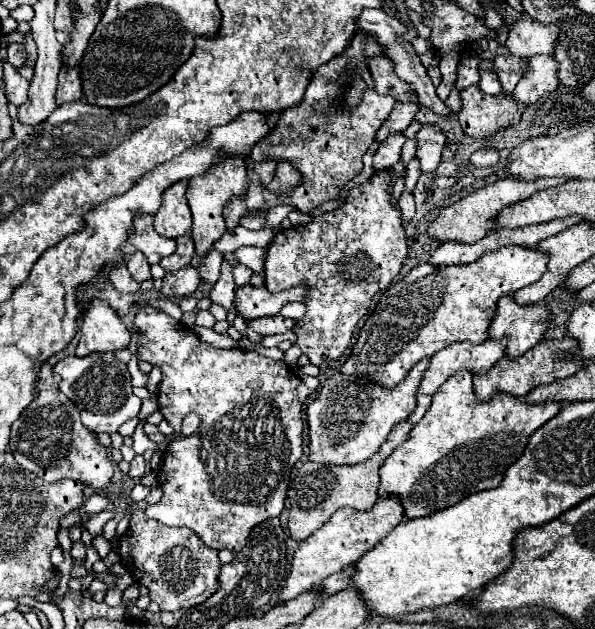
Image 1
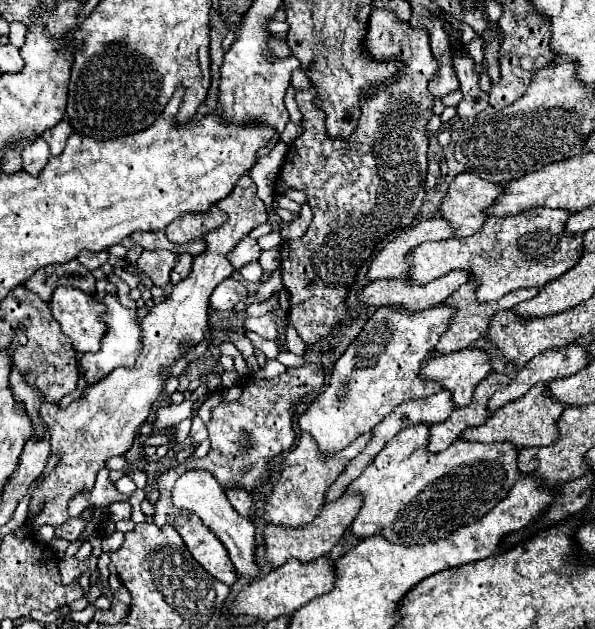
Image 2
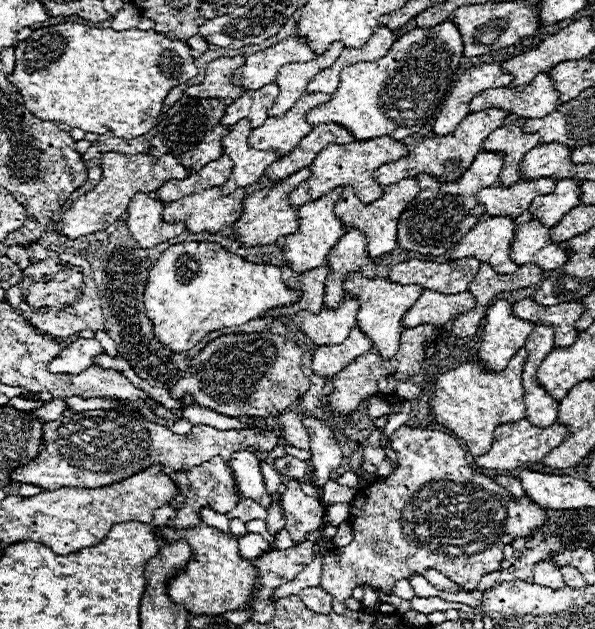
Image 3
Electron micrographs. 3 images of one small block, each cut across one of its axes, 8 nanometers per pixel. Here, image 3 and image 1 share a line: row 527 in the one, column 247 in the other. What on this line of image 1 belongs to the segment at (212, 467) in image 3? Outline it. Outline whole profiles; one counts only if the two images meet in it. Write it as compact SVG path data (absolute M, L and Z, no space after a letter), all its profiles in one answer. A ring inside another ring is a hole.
M226 156L224 160L216 162L204 176L194 176L190 178L190 186L186 192L190 210L192 210L192 240L196 246L196 254L200 258L204 258L214 242L218 242L224 232L226 232L226 224L224 224L224 204L228 204L228 200L232 200L232 196L242 196L244 188L248 188L248 168L244 164L244 160L236 158L236 156Z

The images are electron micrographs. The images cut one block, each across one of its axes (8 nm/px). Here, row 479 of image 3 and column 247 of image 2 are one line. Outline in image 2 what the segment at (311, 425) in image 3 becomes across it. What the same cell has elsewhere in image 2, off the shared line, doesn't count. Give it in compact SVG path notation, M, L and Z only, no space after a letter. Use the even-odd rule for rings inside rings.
M268 314L254 318L254 316L246 316L244 318L244 328L250 332L256 332L258 336L266 338L266 340L276 340L276 322L274 318Z

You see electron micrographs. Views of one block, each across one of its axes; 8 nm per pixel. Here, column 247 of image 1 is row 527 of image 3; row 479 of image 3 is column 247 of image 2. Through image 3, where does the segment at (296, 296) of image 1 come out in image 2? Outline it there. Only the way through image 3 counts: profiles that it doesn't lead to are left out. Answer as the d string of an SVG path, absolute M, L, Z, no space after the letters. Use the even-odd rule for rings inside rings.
M226 278L212 292L210 306L214 310L222 310L222 312L224 310L232 310L238 304L238 300L242 300L246 296L248 296L248 290L246 290L246 286L242 282L234 280L234 278Z

